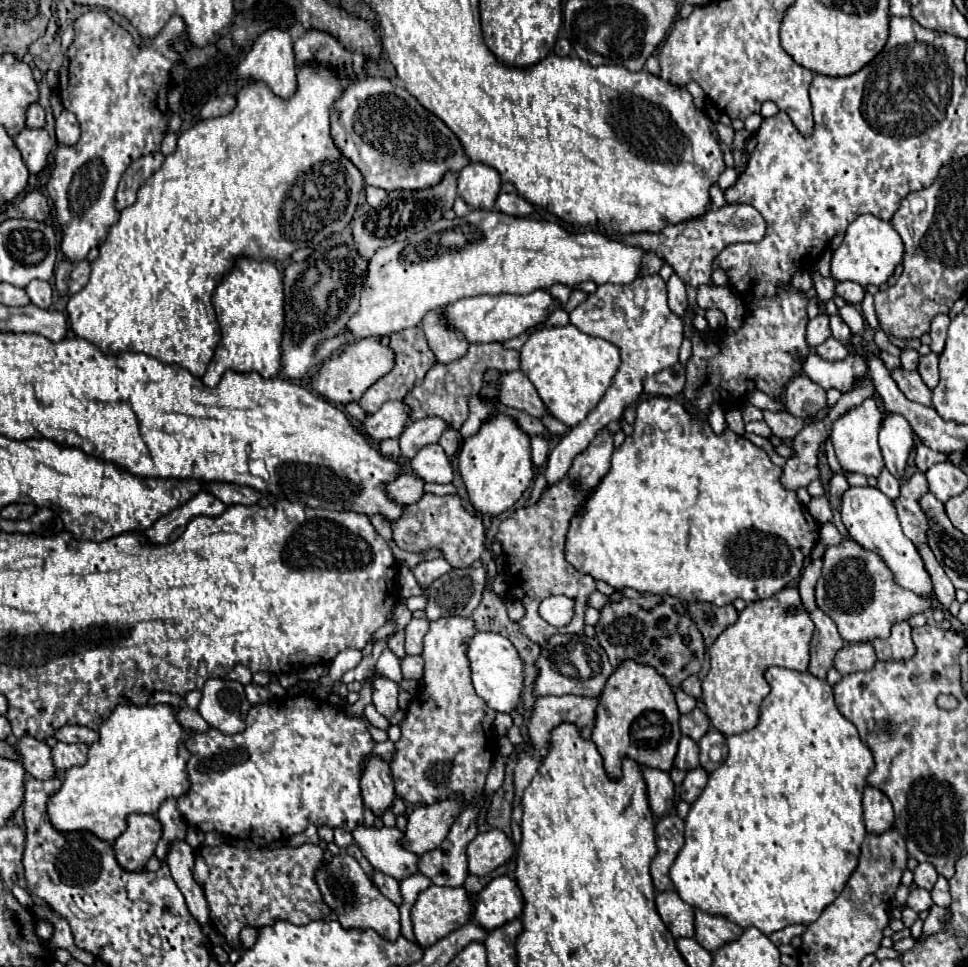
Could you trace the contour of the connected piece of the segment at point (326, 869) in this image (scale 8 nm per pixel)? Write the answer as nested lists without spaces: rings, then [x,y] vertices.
[[[340,854],[334,856],[330,864],[324,862],[322,868],[316,872],[316,882],[320,886],[324,902],[338,914],[338,922],[344,928],[374,928],[386,940],[396,940],[400,936],[398,906],[382,896],[382,892],[372,884],[372,880],[352,856]]]

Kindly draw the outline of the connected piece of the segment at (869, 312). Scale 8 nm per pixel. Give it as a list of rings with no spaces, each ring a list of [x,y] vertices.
[[[866,292],[866,296],[864,296],[864,300],[862,300],[862,314],[864,314],[864,318],[866,318],[866,324],[868,324],[872,330],[878,330],[878,328],[880,328],[880,326],[878,326],[876,312],[874,312],[874,298],[872,298],[872,294],[868,294],[868,292]]]

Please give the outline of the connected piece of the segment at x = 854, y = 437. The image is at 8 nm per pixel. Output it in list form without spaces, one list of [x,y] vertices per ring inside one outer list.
[[[874,398],[864,400],[862,406],[848,410],[844,416],[840,416],[834,426],[832,426],[832,434],[830,440],[834,444],[838,462],[842,464],[844,470],[850,472],[860,472],[864,476],[874,476],[878,478],[882,468],[884,468],[884,458],[880,454],[880,446],[878,446],[878,432],[882,426],[882,412],[876,406]]]

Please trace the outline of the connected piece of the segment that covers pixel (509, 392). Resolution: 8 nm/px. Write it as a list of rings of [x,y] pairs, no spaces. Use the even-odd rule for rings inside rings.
[[[522,370],[508,372],[500,378],[500,402],[504,406],[522,410],[536,418],[548,414],[548,408],[544,406],[542,398],[538,396],[534,384],[526,378]]]

